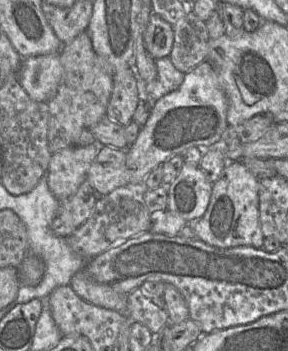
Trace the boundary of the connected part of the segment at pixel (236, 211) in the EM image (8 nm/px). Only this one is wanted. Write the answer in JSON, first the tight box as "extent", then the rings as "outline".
{"extent":[190,161,264,249],"outline":[[[240,161],[228,162],[220,177],[212,184],[209,205],[203,217],[190,223],[196,238],[208,245],[227,249],[238,246],[262,248],[264,235],[259,223],[259,179]]]}

